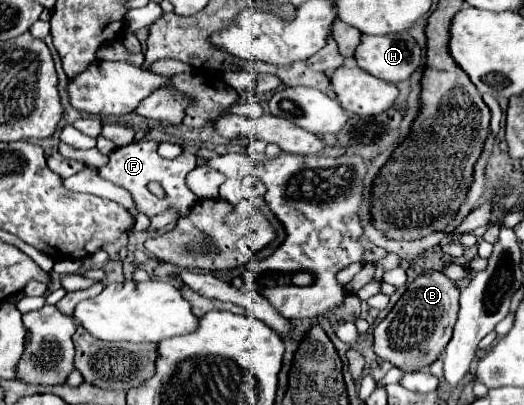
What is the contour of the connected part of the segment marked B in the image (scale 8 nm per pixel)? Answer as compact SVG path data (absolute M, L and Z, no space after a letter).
M424 272L416 278L390 314L374 328L374 352L400 368L402 372L418 372L440 358L442 350L452 338L452 330L458 318L460 286L440 272Z

